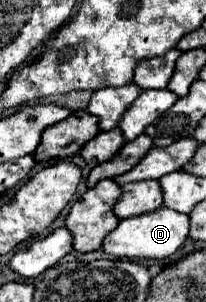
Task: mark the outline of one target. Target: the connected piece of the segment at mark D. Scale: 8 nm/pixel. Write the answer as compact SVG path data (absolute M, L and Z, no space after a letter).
M166 206L152 210L148 214L140 214L140 216L132 216L126 220L120 220L120 224L104 238L102 242L102 250L114 258L128 258L128 260L136 260L136 258L168 258L172 256L188 238L188 226L190 220L186 214L174 212Z

